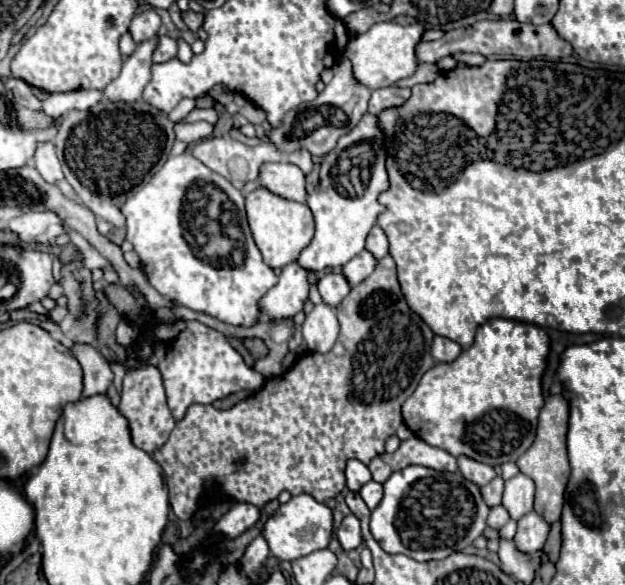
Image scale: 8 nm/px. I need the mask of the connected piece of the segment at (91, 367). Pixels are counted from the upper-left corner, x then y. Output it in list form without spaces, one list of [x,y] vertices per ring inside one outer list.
[[[75,343],[71,351],[83,367],[83,395],[89,397],[93,393],[105,393],[113,381],[109,361],[89,343]]]

